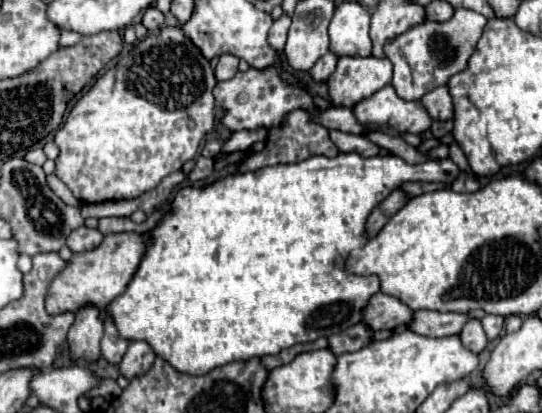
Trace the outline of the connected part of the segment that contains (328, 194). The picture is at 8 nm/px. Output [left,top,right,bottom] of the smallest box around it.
[100,152,460,376]

